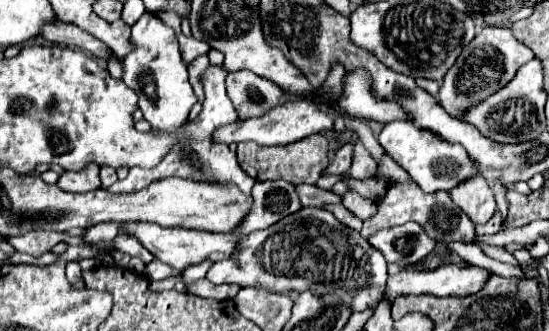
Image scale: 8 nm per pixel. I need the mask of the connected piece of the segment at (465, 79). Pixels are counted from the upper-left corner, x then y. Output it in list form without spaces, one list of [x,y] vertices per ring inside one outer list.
[[[487,26],[483,28],[459,54],[453,68],[445,74],[441,88],[439,88],[439,102],[447,110],[447,114],[455,118],[465,118],[465,114],[477,106],[479,102],[487,100],[491,94],[501,90],[509,84],[517,70],[533,58],[533,52],[519,42],[509,28]]]

